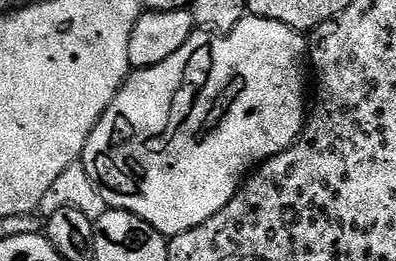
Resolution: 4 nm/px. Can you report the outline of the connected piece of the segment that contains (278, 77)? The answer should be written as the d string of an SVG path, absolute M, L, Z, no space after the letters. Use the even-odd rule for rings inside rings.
M246 16L241 19L241 23L237 23L237 27L233 27L233 31L216 35L206 31L196 31L192 33L191 38L181 47L181 51L173 51L173 55L169 55L169 59L165 59L165 63L157 63L157 67L149 67L148 69L136 69L124 81L123 86L117 91L117 95L113 99L113 103L109 103L109 107L105 111L105 115L101 115L101 119L97 123L97 127L89 135L89 139L83 148L83 155L81 163L85 167L85 171L89 171L89 179L93 179L93 183L97 187L97 191L101 191L101 199L105 199L105 203L113 209L120 209L121 211L129 211L133 215L137 215L141 219L145 219L145 223L153 226L158 233L163 234L164 237L170 239L181 235L185 231L189 231L193 227L197 227L201 223L205 223L205 219L213 219L213 215L217 215L217 211L221 211L221 207L225 207L235 197L235 192L239 186L243 184L245 178L256 167L268 161L270 157L281 155L281 151L285 151L289 146L299 138L303 130L303 123L305 120L305 105L303 109L303 65L305 69L305 62L309 57L309 41L300 30L291 29L285 23L277 23L273 19L265 19L264 17Z

